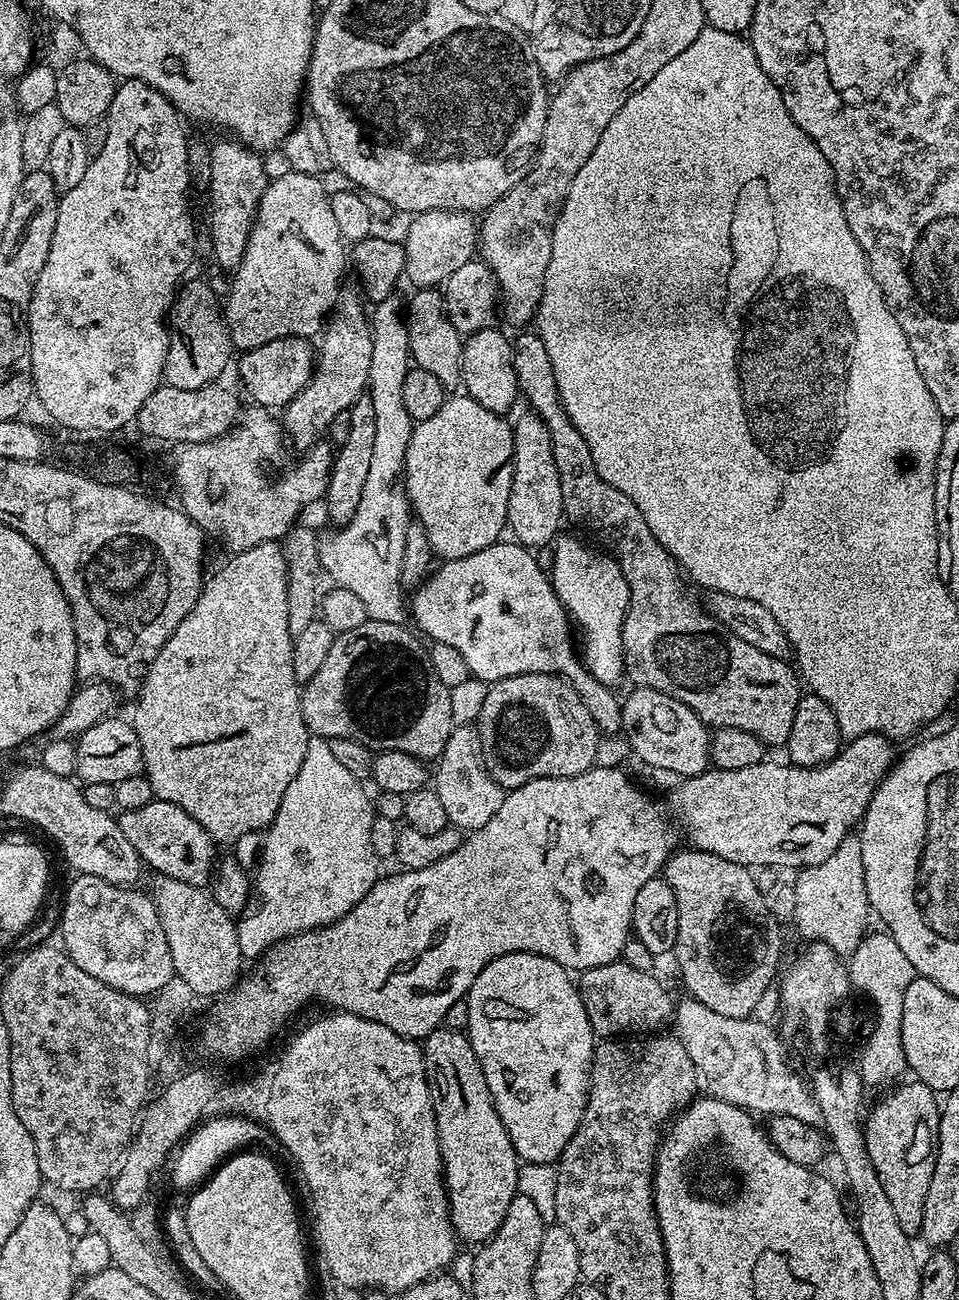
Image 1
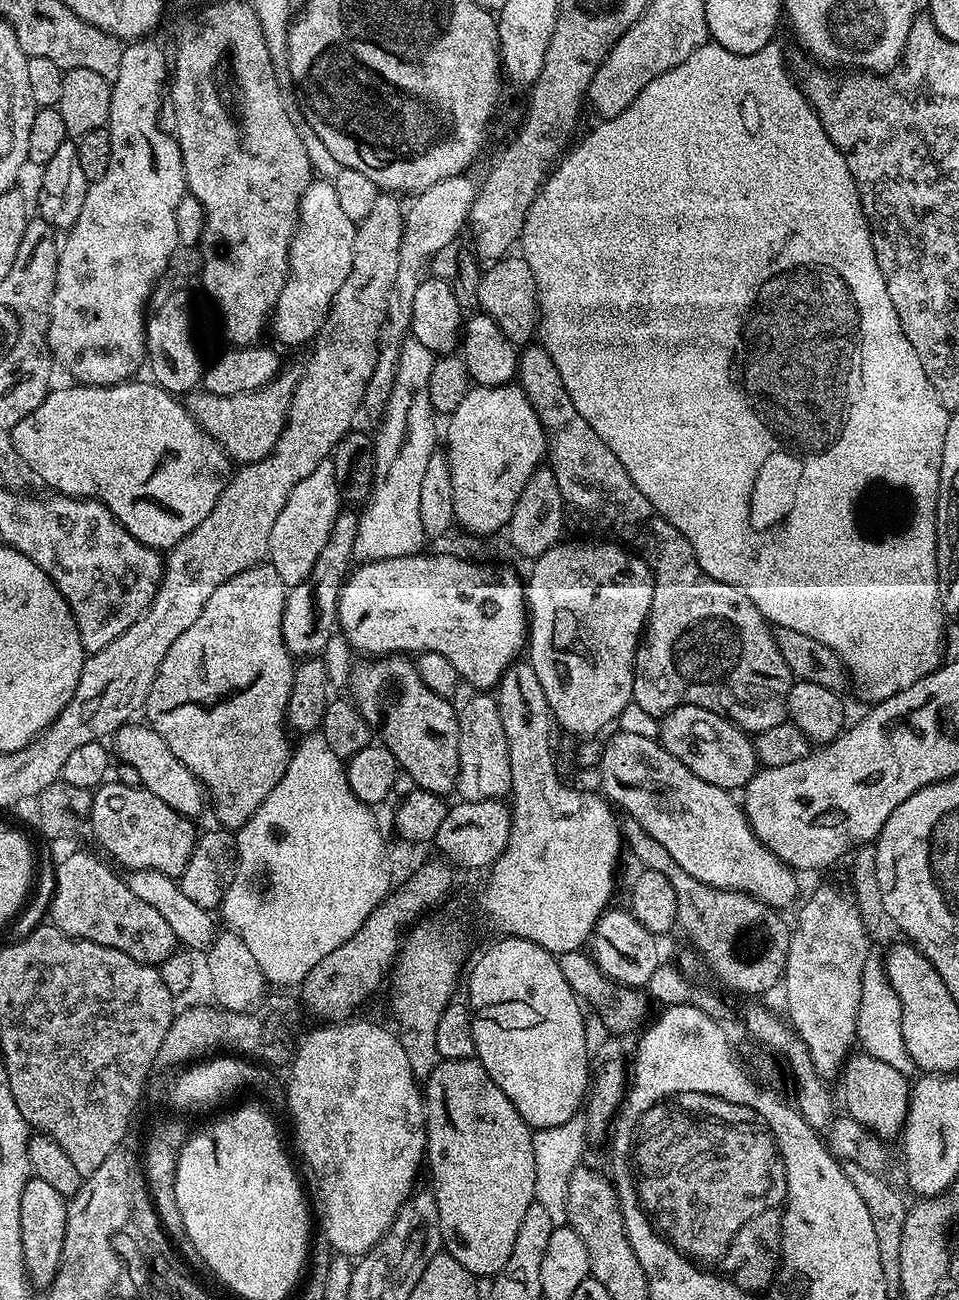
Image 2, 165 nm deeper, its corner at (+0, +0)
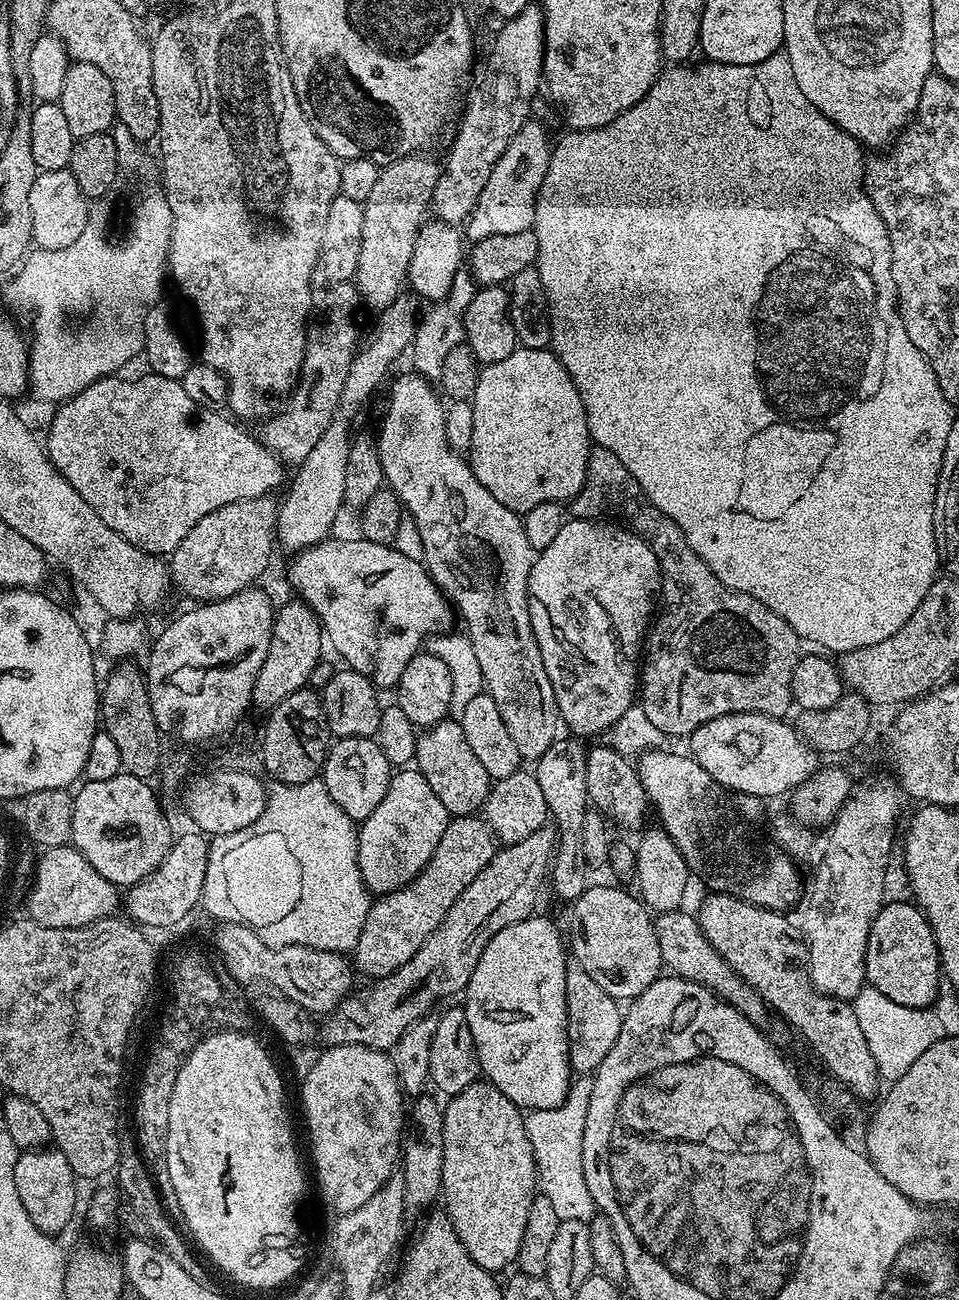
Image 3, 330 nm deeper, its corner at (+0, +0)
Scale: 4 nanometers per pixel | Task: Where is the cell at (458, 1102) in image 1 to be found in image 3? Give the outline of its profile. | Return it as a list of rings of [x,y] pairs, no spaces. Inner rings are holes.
[[[487,1082],[466,1086],[466,1090],[451,1097],[447,1103],[443,1105],[442,1200],[448,1203],[448,1217],[470,1258],[474,1258],[474,1262],[488,1272],[500,1274],[503,1268],[516,1264],[530,1202],[538,1195],[535,1156],[524,1125],[525,1113],[510,1102],[502,1090]]]

